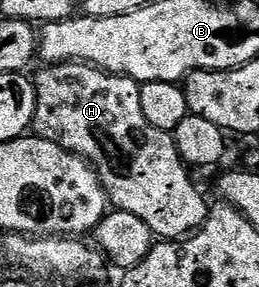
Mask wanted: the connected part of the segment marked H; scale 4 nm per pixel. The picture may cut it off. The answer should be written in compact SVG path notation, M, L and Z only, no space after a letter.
M68 61L61 65L47 65L39 74L34 74L35 94L37 95L37 107L35 108L34 132L38 136L49 139L53 143L57 143L61 147L65 147L65 151L75 153L78 157L82 157L84 161L95 168L95 173L99 176L99 181L103 184L103 189L107 192L110 204L114 206L118 212L128 213L129 215L137 215L137 219L141 219L149 228L156 238L163 241L182 241L191 236L192 233L203 228L209 216L209 204L205 198L199 194L197 186L191 182L189 166L184 161L183 156L179 153L179 148L175 145L175 138L170 133L161 131L157 127L153 127L149 123L149 119L145 119L145 111L141 109L141 85L140 82L134 81L131 77L125 77L117 73L107 73L103 69L96 69L94 65L88 65L81 61Z

